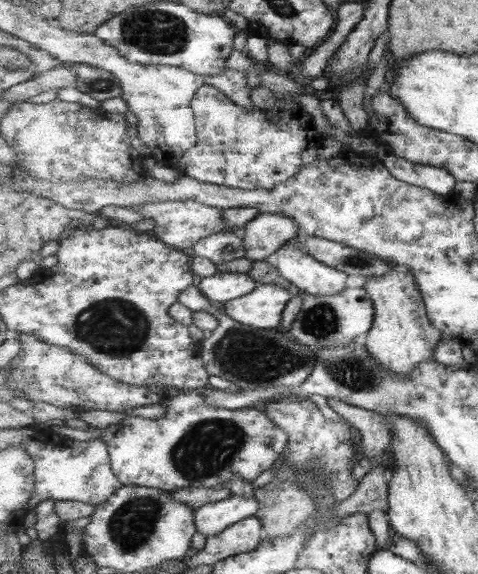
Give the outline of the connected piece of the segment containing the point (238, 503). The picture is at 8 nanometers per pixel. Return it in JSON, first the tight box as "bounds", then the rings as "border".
{"bounds":[195,495,260,538],"border":[[[232,495],[226,501],[212,502],[195,510],[197,530],[206,538],[218,535],[238,521],[254,517],[258,513],[259,507],[260,504],[254,495],[249,498]]]}

